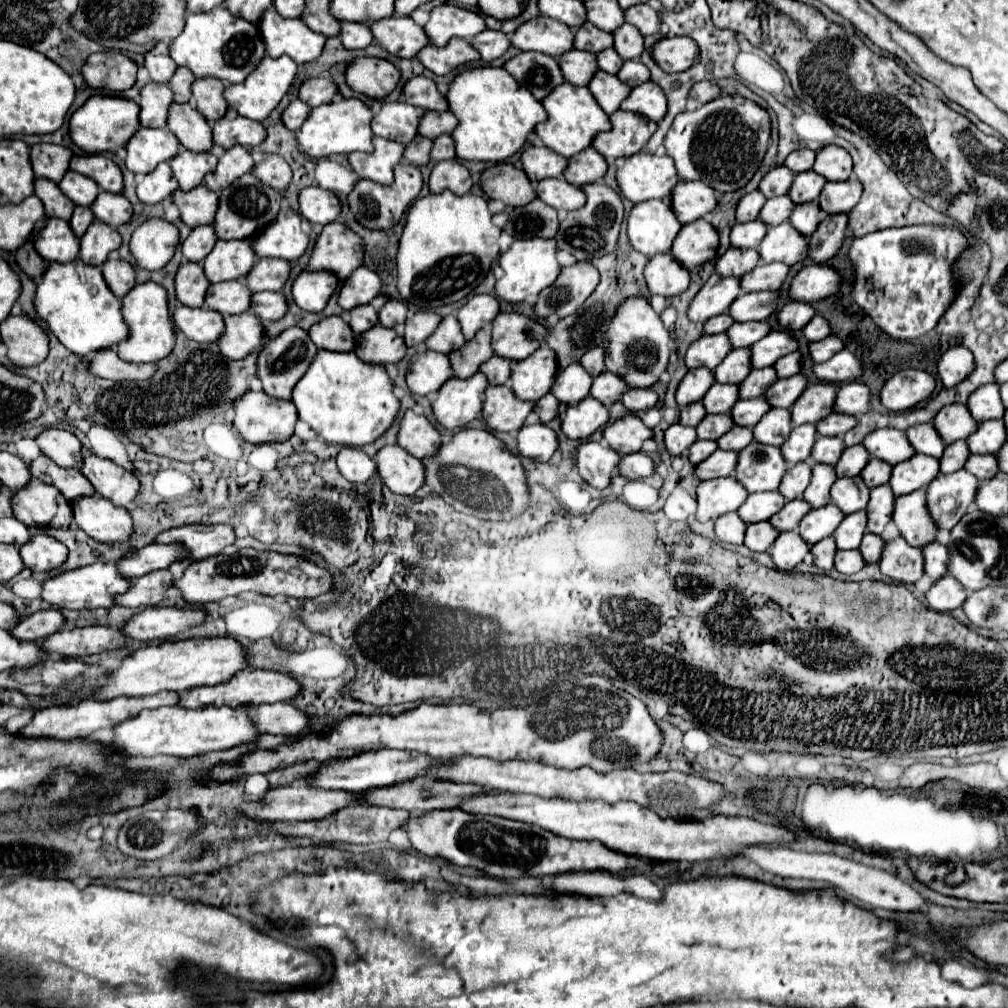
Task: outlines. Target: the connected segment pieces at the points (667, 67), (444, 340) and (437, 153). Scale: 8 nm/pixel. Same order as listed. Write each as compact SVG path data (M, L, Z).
M687 36L661 38L653 48L653 58L665 72L683 72L699 58L699 46Z
M445 316L439 324L439 328L425 340L427 348L429 350L435 350L435 352L441 352L441 354L447 354L447 352L453 352L455 348L461 348L465 344L465 336L459 328L459 322L455 316Z
M443 134L439 138L435 138L433 150L431 150L431 160L439 162L439 160L453 160L455 158L455 142L451 140L449 134Z

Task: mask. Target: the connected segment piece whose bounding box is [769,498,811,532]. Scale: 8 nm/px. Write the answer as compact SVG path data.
M797 498L797 500L791 500L783 506L783 510L779 510L769 522L785 532L785 530L795 530L799 526L799 522L803 520L803 516L811 510L811 504L807 504L803 498Z

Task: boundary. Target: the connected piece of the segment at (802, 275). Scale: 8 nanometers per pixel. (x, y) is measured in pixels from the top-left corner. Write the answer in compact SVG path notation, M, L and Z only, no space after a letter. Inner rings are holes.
M811 264L791 280L791 296L799 302L817 302L839 292L843 276L827 264Z

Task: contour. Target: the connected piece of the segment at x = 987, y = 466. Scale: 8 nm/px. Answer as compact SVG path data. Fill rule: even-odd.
M971 456L965 464L965 470L969 470L973 476L977 476L981 482L991 480L991 476L995 476L999 472L999 466L995 464L995 456Z

